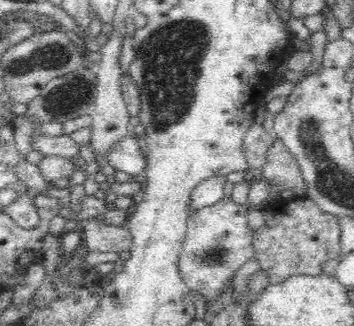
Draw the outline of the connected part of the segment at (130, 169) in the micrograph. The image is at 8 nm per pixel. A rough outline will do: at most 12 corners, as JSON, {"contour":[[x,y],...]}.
{"contour":[[124,136],[108,154],[114,170],[144,176],[138,136]]}

